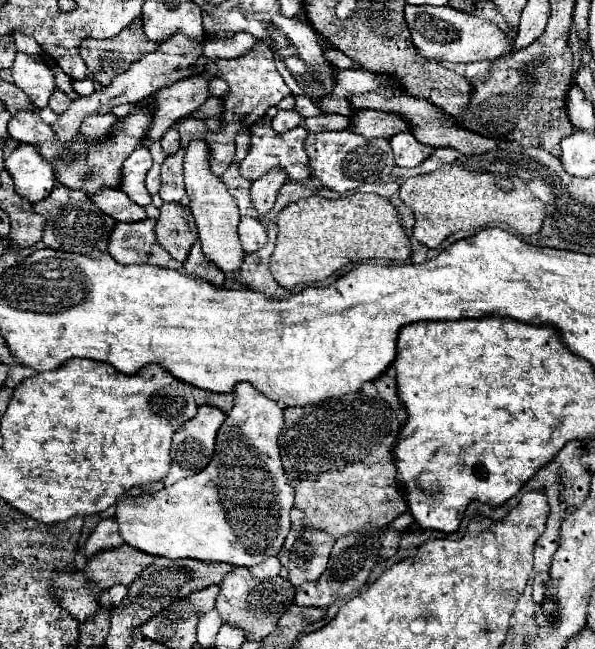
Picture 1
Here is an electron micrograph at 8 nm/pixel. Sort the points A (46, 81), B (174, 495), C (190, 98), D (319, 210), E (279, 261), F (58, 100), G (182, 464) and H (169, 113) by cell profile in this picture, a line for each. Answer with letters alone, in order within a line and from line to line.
A
B
C H
D E
F
G

